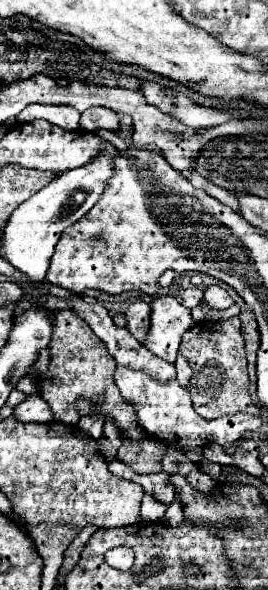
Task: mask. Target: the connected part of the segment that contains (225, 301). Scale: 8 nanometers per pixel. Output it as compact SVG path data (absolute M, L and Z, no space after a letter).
M209 285L209 287L205 289L205 293L203 293L203 299L205 299L213 309L217 309L217 311L223 311L223 309L227 309L227 307L233 305L231 295L229 295L223 287L219 287L219 285Z

